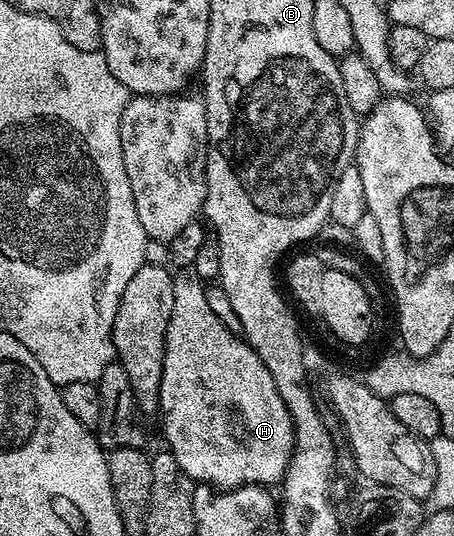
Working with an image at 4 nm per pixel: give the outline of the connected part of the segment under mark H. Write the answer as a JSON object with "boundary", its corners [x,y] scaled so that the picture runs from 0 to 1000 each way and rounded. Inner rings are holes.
{"boundary":[[[414,502],[379,517],[383,576],[361,638],[361,687],[352,720],[350,772],[361,774],[368,840],[427,897],[469,901],[476,912],[518,912],[548,905],[615,903],[643,858],[652,804],[595,688],[577,681],[568,659],[522,619],[507,618],[454,569],[454,535],[436,509]]]}

